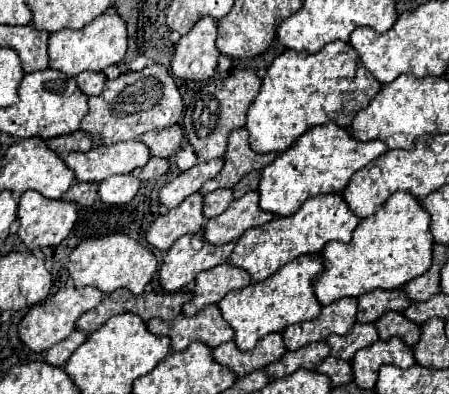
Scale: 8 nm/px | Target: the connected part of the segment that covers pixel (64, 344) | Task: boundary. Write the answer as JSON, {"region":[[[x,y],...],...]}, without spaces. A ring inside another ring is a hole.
{"region":[[[73,331],[67,339],[59,341],[57,345],[53,345],[53,347],[47,351],[47,361],[49,361],[49,365],[63,367],[65,361],[71,357],[71,353],[73,353],[79,345],[85,343],[85,339],[87,339],[85,333],[81,333],[81,331]]]}

